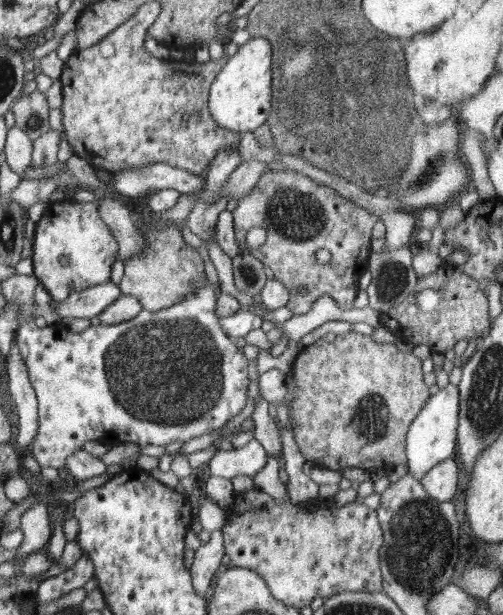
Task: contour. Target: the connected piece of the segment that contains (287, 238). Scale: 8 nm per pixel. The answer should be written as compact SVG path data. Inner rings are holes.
M277 167L265 172L263 180L259 180L256 188L245 197L239 198L237 207L232 211L236 239L241 245L239 248L247 248L244 252L259 259L266 267L270 267L274 279L289 289L289 301L286 306L294 316L307 313L313 307L313 303L323 295L329 295L341 309L353 309L361 274L369 269L371 229L377 223L378 215L349 199L335 197L335 191L335 187L327 187L327 183L311 179L311 175L301 175L299 171ZM258 226L265 228L267 240L257 251L250 252L250 248L245 245L245 238L251 227Z

